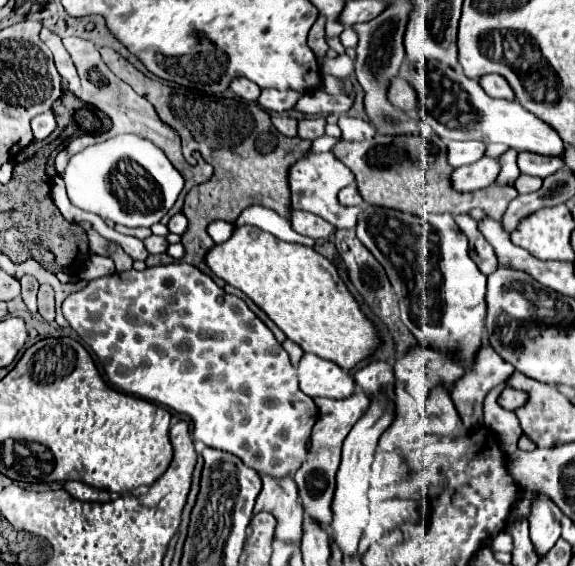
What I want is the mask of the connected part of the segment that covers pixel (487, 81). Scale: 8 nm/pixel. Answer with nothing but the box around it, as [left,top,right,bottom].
[480,73,514,99]

